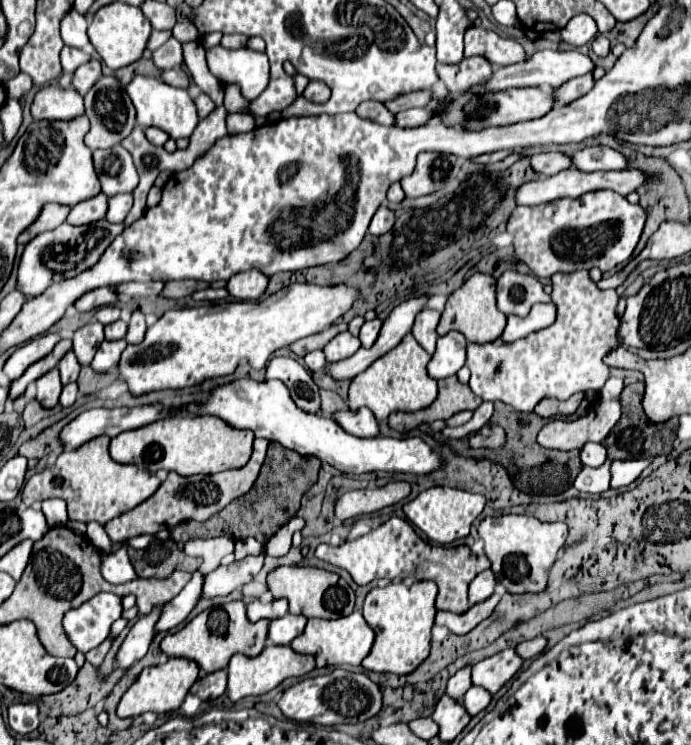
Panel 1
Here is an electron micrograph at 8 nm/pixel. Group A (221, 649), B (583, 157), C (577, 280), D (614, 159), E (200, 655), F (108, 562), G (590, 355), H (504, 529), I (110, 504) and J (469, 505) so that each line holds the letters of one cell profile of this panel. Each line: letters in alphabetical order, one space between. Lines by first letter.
A E
B D
C G
F
H
I
J

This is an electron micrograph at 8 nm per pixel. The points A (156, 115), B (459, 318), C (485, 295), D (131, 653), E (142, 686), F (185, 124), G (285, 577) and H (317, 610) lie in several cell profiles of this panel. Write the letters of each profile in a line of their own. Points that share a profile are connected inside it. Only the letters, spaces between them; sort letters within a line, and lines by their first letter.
A F
B C
D
E
G H

